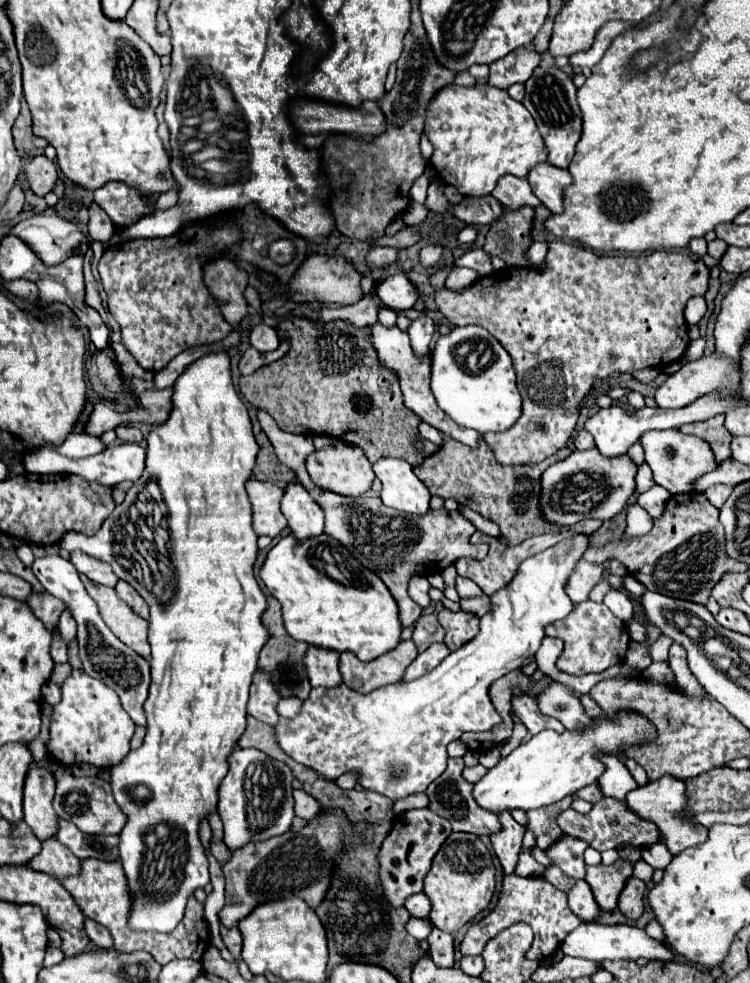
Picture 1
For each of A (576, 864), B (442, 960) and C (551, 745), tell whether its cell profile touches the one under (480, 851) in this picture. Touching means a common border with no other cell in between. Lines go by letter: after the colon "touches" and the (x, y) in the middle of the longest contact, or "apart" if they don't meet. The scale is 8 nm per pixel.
A: apart
B: touches (441, 929)
C: apart

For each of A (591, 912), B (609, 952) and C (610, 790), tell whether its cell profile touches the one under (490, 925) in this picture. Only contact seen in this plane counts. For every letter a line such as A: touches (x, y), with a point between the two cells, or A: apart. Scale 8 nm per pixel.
A: touches (571, 909)
B: touches (569, 933)
C: apart

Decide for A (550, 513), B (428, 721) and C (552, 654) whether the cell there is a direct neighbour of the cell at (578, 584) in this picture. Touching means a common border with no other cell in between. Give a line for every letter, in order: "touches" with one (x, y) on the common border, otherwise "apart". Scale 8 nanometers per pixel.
A: apart
B: touches (567, 581)
C: apart

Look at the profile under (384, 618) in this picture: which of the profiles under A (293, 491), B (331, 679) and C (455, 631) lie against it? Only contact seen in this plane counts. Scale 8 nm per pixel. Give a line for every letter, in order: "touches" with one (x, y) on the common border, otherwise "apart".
A: touches (305, 538)
B: touches (325, 647)
C: apart

